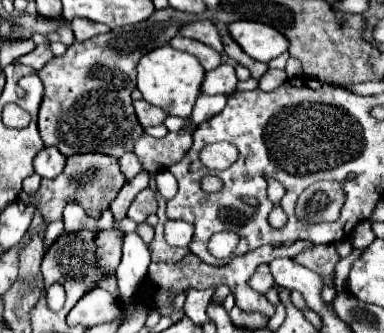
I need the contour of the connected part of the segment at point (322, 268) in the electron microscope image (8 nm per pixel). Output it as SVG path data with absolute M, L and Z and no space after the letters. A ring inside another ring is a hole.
M314 244L314 246L306 248L304 252L300 252L298 256L294 256L294 260L300 266L306 266L306 268L318 272L322 276L326 288L334 288L332 274L334 274L334 266L340 262L340 256L332 244L328 244L328 246Z

